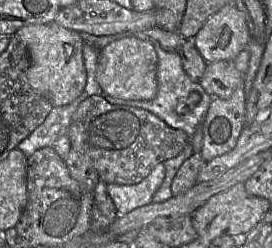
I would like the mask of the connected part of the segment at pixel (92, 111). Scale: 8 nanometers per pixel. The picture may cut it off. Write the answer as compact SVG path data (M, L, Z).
M94 95L84 100L72 116L71 149L87 157L106 184L133 185L145 179L159 163L177 156L187 145L187 134L169 127L153 113L130 106L117 106Z

